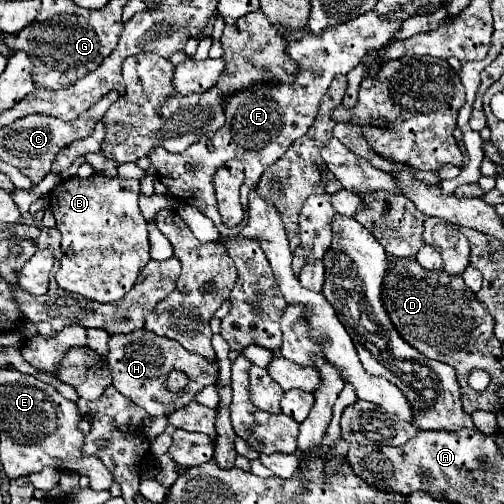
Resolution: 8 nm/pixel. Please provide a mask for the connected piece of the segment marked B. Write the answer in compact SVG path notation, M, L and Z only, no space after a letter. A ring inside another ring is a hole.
M94 174L90 178L66 178L54 186L50 192L50 210L56 218L56 228L62 232L62 262L56 272L56 282L68 292L76 292L84 298L98 302L120 300L136 282L140 270L150 260L150 244L146 220L138 208L140 182L124 178L106 178Z

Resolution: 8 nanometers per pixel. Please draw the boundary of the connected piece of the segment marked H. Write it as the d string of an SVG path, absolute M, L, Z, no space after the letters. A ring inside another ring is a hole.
M144 328L130 334L112 334L108 340L106 360L112 374L112 386L120 394L126 394L136 406L144 408L150 416L170 416L174 410L184 408L188 402L194 400L194 394L198 390L214 384L214 372L218 370L218 364L210 364L208 360L194 356L174 340L156 336ZM172 370L180 370L190 378L182 394L170 394L168 388L162 386L166 384L166 378Z

